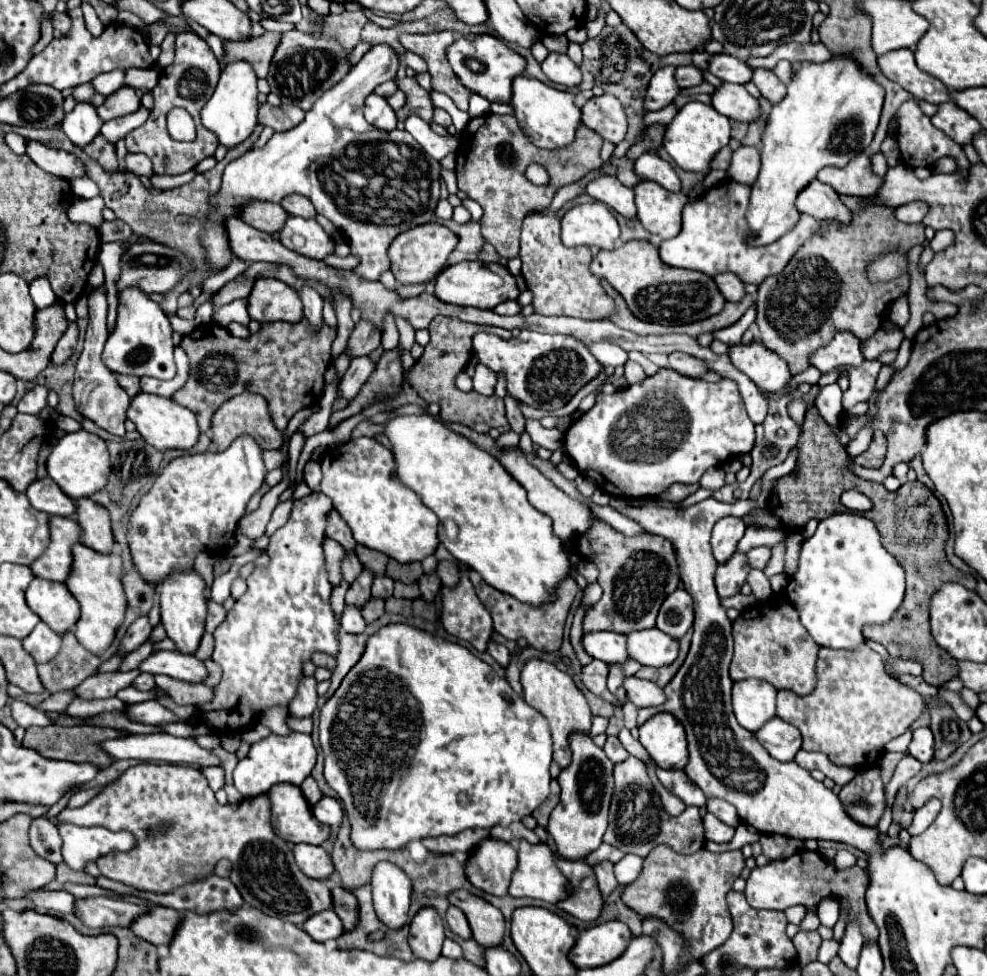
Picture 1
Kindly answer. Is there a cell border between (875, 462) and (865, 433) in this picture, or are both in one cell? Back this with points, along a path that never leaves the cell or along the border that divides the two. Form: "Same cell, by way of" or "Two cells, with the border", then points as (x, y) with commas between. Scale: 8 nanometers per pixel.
Two cells, with the border (853, 459), (856, 456), (859, 456), (860, 454), (866, 452), (866, 450), (868, 450), (870, 444), (872, 443), (873, 433), (875, 431)

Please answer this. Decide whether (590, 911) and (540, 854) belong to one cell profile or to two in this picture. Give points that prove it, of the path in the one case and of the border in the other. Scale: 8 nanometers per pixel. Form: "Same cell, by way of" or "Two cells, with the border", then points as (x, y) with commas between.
Two cells, with the border (556, 856), (556, 866), (568, 879), (571, 886), (571, 892), (568, 894), (568, 897), (556, 905)

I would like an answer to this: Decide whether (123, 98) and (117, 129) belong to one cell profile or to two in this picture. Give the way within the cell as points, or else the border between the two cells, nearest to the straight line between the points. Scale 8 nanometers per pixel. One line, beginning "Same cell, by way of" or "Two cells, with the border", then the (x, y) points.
Two cells, with the border (103, 123), (112, 121), (114, 118), (127, 117), (128, 114), (136, 113), (142, 107)

